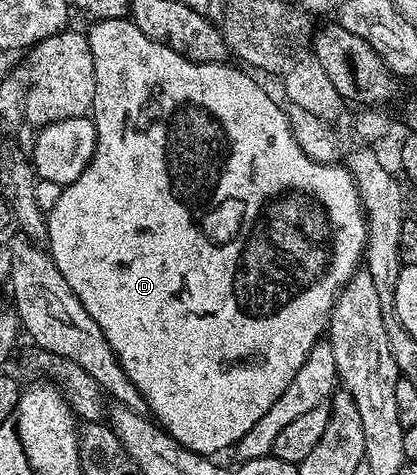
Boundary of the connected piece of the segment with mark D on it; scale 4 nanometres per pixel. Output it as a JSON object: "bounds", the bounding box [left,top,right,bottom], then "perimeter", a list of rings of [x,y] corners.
{"bounds":[47,17,369,456],"perimeter":[[[128,17],[103,18],[90,26],[93,27],[87,30],[87,37],[95,64],[91,117],[97,129],[97,147],[79,180],[64,187],[59,200],[55,200],[55,208],[47,211],[47,250],[91,320],[103,328],[103,336],[107,336],[107,344],[111,344],[123,372],[145,397],[146,407],[160,427],[191,452],[217,456],[228,446],[236,447],[238,440],[255,428],[263,412],[287,392],[287,384],[295,380],[295,372],[303,368],[303,360],[307,360],[313,345],[322,341],[337,297],[363,262],[365,238],[369,234],[365,208],[344,165],[311,160],[295,144],[282,103],[277,103],[252,78],[252,73],[225,62],[190,62],[161,42],[143,36],[136,22]]]}

